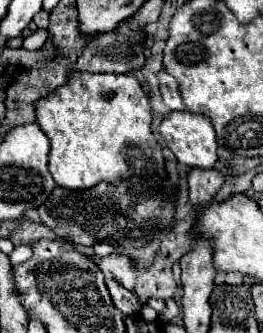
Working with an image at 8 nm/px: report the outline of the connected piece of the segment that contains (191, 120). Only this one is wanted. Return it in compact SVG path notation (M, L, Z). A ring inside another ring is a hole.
M172 111L158 129L180 163L198 169L214 167L218 143L210 119L190 111Z

